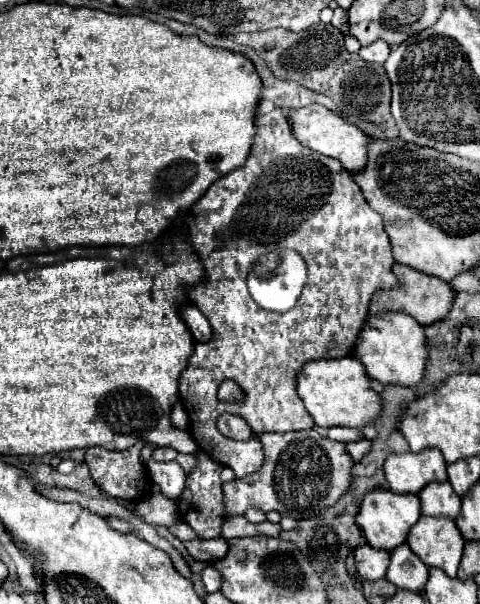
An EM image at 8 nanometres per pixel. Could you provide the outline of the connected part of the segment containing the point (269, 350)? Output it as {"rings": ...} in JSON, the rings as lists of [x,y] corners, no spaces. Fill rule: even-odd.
{"rings":[[[281,108],[255,116],[255,136],[247,162],[243,168],[235,168],[209,186],[209,190],[189,208],[183,228],[183,238],[187,240],[189,230],[189,244],[205,270],[203,280],[187,292],[187,298],[207,316],[213,328],[213,336],[207,344],[195,342],[187,368],[179,376],[179,398],[183,398],[189,416],[187,432],[191,432],[197,446],[209,458],[215,458],[215,462],[231,468],[237,478],[243,478],[259,470],[263,464],[261,434],[313,428],[313,420],[296,391],[297,372],[309,360],[343,358],[353,352],[373,292],[379,288],[395,288],[397,284],[397,278],[391,272],[395,258],[383,220],[369,208],[359,186],[351,180],[351,172],[347,172],[339,160],[301,146],[291,136],[287,112]],[[273,248],[291,248],[299,252],[307,264],[307,282],[299,302],[291,310],[279,314],[255,306],[255,300],[247,290],[247,274],[259,258]],[[225,380],[233,380],[241,386],[245,394],[243,404],[219,402],[217,390]],[[223,412],[239,414],[255,436],[245,442],[223,436],[215,426]]]}

